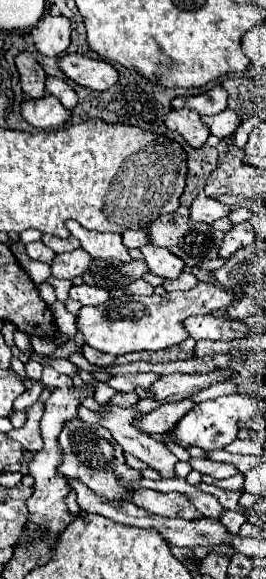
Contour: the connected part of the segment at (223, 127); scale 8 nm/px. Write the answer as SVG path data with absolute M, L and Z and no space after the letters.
M227 108L225 112L215 114L215 116L203 116L201 120L209 126L211 134L215 134L215 136L221 138L221 140L227 138L227 136L231 136L231 134L235 134L237 126L241 124L239 114L233 112L233 110L229 110L229 108Z

